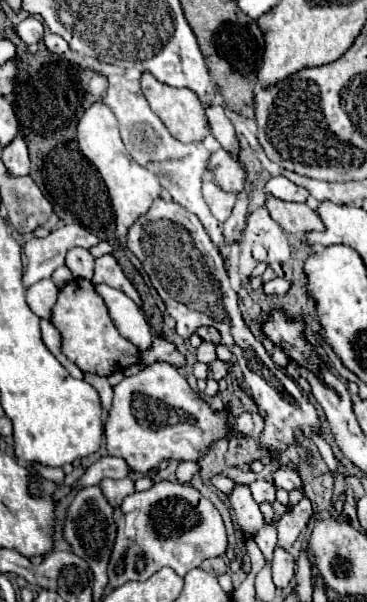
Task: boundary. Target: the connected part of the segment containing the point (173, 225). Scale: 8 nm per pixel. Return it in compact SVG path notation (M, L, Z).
M158 198L150 212L128 230L126 246L142 262L152 286L164 300L168 314L176 320L176 332L182 338L188 340L200 326L214 326L220 330L222 344L236 356L258 414L264 420L264 428L258 436L260 448L268 452L282 452L286 446L296 444L296 438L302 438L306 430L322 434L322 422L314 404L304 396L302 388L272 362L264 346L244 324L238 308L238 296L232 290L224 268L224 258L196 214L184 210L176 202Z

